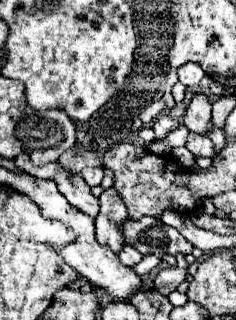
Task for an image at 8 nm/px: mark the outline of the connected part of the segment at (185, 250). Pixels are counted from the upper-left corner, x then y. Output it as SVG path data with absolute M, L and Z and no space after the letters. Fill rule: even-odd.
M142 217L140 221L130 221L122 225L124 241L132 245L142 255L156 255L162 259L164 255L188 255L192 253L192 243L186 241L178 229L164 225L160 219Z

